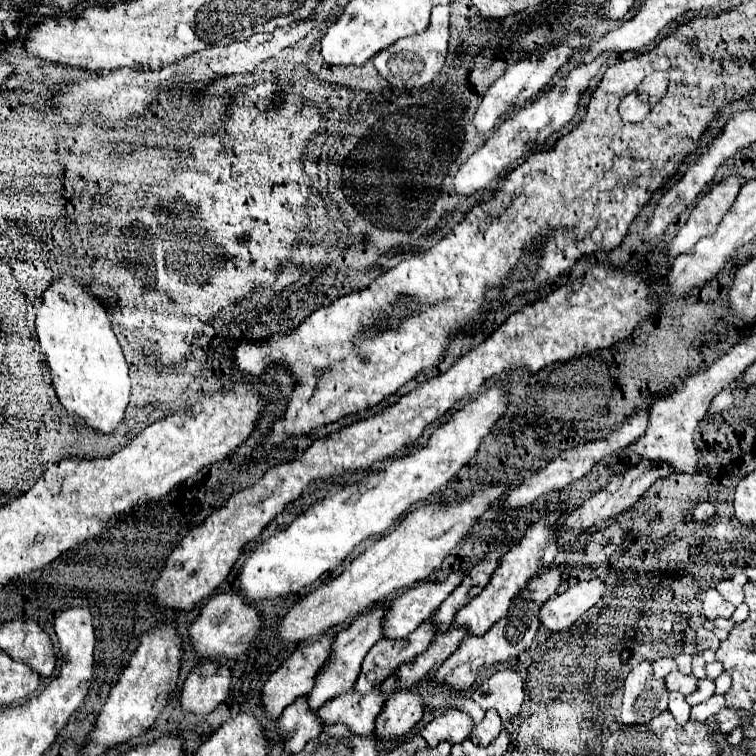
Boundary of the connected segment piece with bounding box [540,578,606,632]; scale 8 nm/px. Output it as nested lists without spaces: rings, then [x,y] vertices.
[[[592,578],[572,586],[564,594],[556,594],[540,610],[542,626],[550,632],[572,626],[584,612],[596,606],[604,592],[606,592],[604,582],[600,578]]]

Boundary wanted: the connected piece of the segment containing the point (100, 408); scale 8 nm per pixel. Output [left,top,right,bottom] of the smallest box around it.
[36,274,130,434]

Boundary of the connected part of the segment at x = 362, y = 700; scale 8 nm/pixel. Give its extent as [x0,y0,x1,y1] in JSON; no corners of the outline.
[318,688,386,734]

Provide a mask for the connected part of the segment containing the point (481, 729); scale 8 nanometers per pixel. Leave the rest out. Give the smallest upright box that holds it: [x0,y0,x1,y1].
[470,710,502,746]

